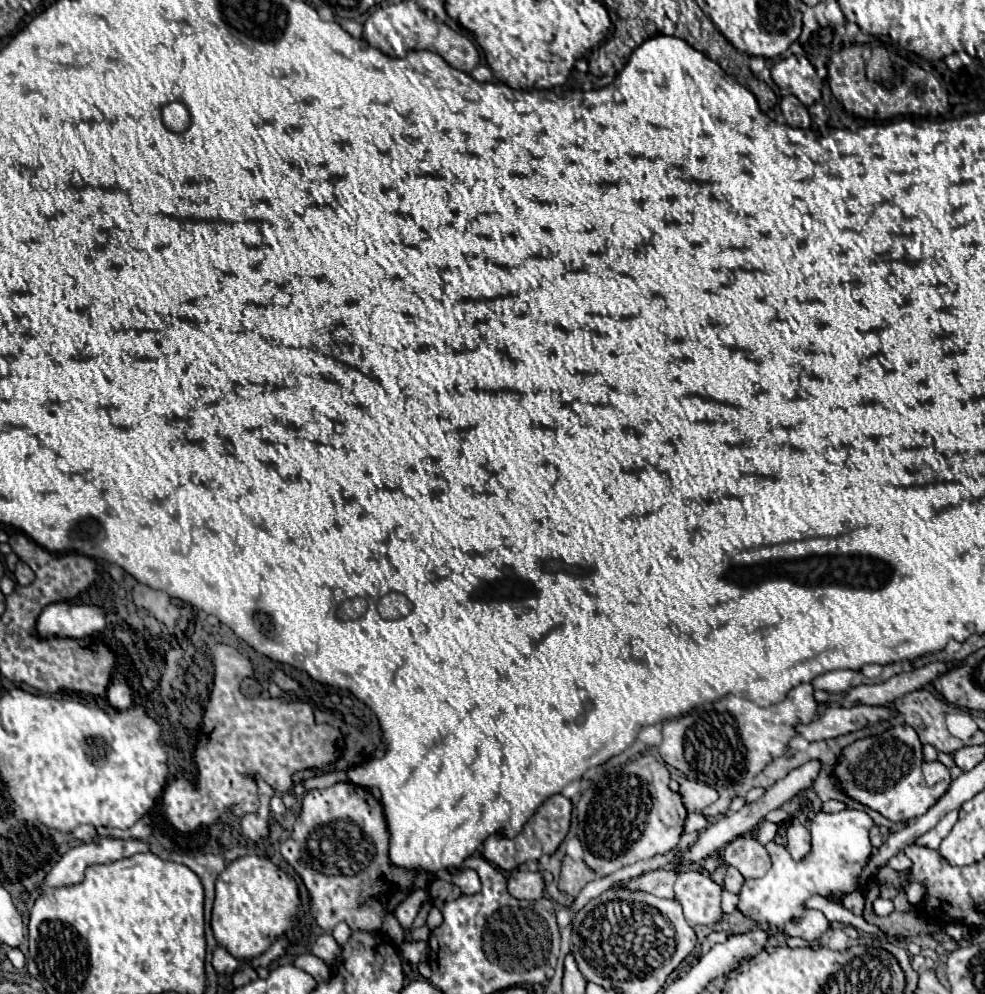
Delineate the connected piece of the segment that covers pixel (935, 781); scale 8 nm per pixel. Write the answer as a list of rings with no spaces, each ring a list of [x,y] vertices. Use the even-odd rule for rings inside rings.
[[[898,724],[882,734],[860,738],[846,746],[832,772],[838,780],[838,788],[856,802],[880,812],[892,822],[906,822],[922,816],[950,786],[950,772],[940,762],[926,762],[922,754],[922,742],[908,724]]]

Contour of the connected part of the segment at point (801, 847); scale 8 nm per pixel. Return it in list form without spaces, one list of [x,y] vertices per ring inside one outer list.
[[[788,824],[786,828],[788,852],[794,860],[802,860],[810,852],[810,832],[802,824]]]

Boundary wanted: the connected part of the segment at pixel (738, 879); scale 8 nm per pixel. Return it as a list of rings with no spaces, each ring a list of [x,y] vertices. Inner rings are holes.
[[[728,868],[728,872],[726,872],[726,888],[728,888],[728,892],[734,892],[734,894],[738,894],[740,892],[740,888],[742,888],[742,884],[744,884],[744,876],[736,870],[736,868]]]

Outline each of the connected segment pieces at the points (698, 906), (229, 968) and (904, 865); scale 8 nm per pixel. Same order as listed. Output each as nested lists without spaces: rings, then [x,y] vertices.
[[[680,872],[674,884],[674,894],[684,908],[686,920],[694,924],[720,920],[720,886],[704,872]]]
[[[216,948],[214,958],[212,958],[212,966],[218,974],[234,974],[238,968],[238,960],[234,956],[230,956],[224,948]]]
[[[898,854],[898,856],[892,856],[888,862],[886,862],[886,866],[890,866],[890,868],[894,868],[894,870],[898,870],[898,872],[904,872],[904,870],[908,870],[910,866],[912,866],[912,862],[910,862],[910,858],[906,858],[906,854]]]

